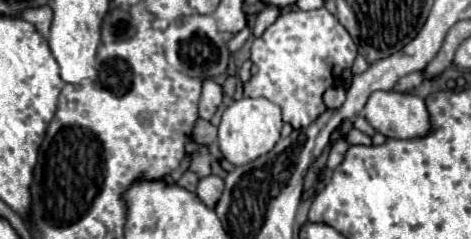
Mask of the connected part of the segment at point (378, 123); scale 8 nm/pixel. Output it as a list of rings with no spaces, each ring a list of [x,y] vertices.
[[[375,91],[361,111],[375,131],[391,139],[425,137],[431,117],[421,97],[397,91]]]

